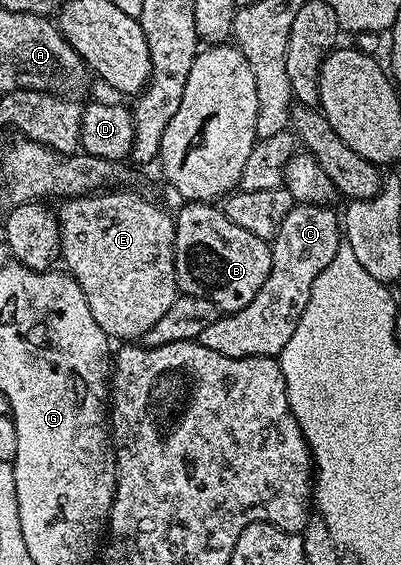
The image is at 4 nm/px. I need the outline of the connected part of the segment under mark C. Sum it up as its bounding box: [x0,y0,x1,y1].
[199,203,343,357]

